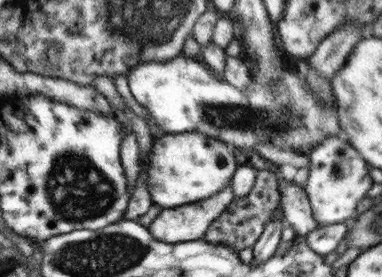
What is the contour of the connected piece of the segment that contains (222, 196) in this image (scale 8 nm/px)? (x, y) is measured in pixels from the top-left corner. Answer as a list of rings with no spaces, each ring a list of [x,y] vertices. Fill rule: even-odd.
[[[227,186],[222,192],[199,202],[163,209],[155,219],[146,223],[148,232],[167,244],[203,239],[209,225],[224,212],[234,197],[234,189]]]

